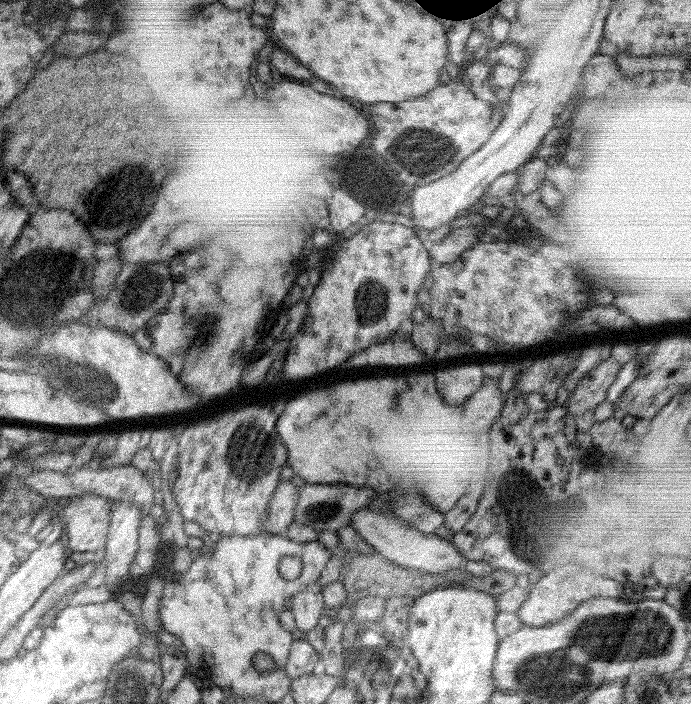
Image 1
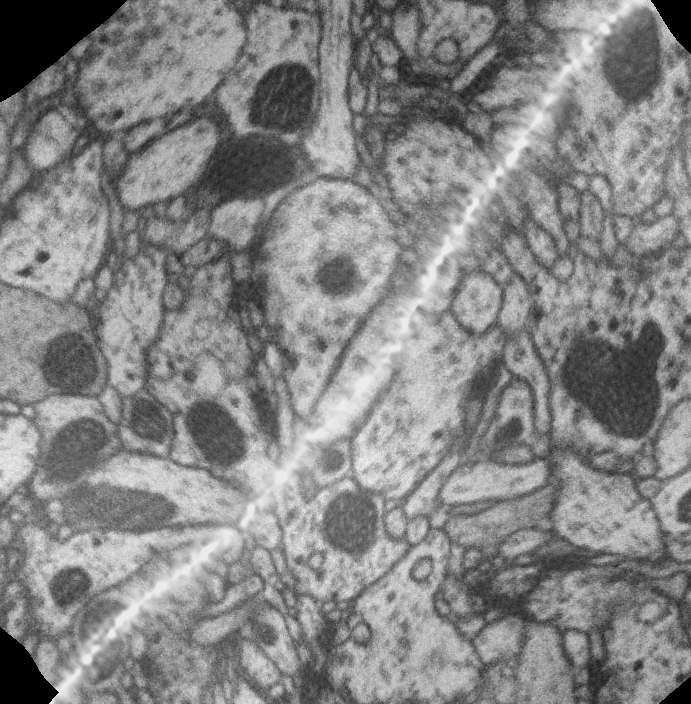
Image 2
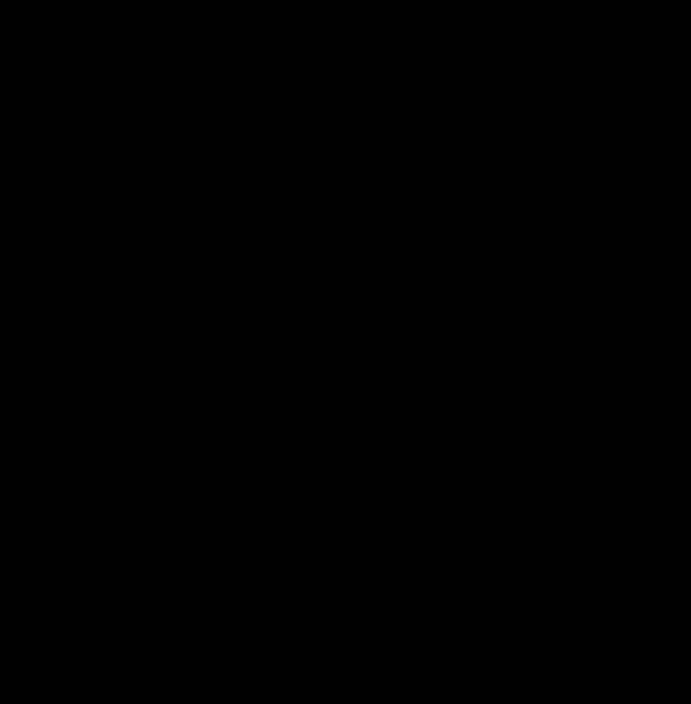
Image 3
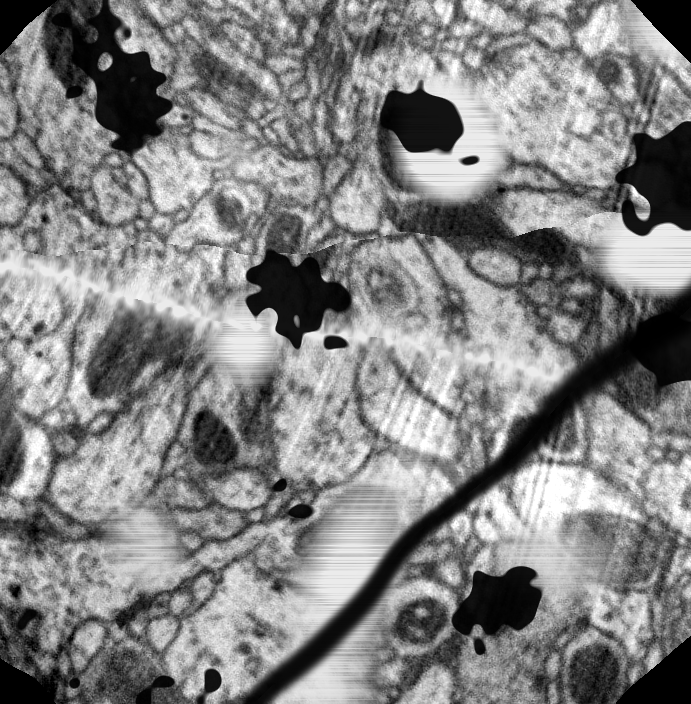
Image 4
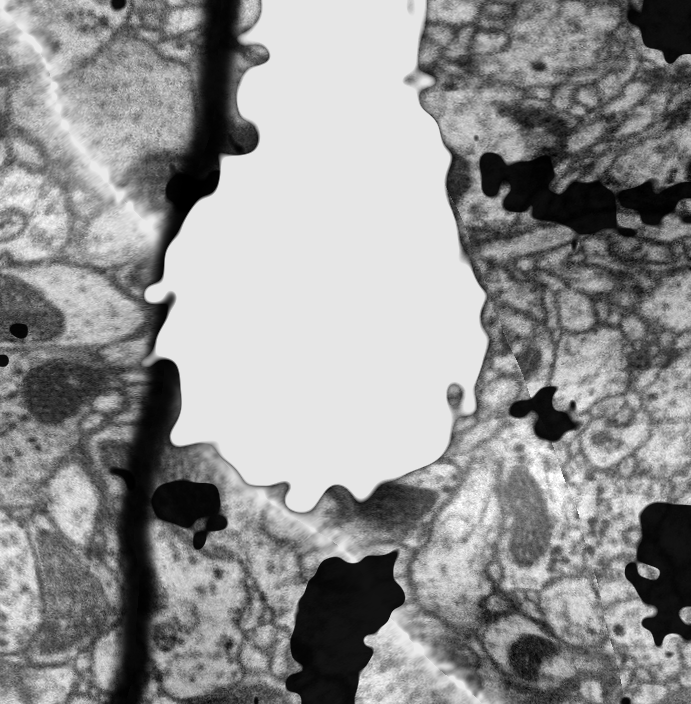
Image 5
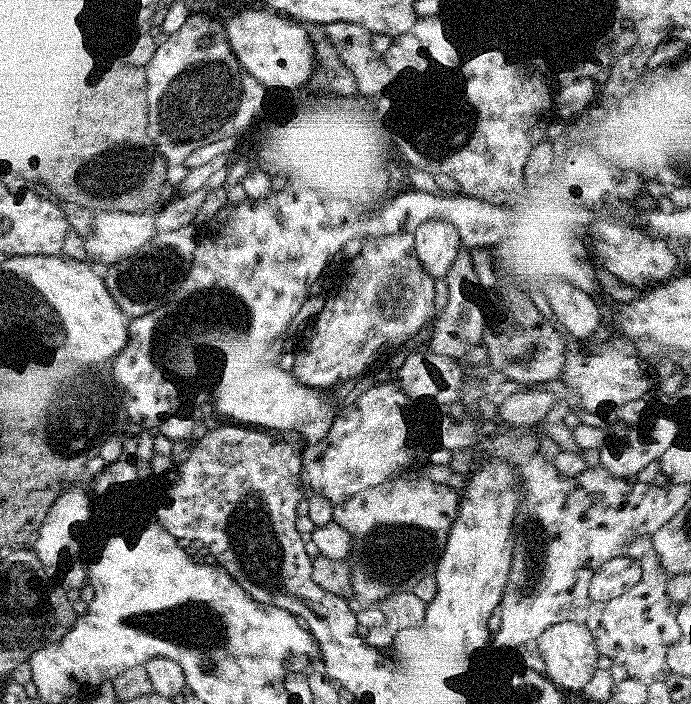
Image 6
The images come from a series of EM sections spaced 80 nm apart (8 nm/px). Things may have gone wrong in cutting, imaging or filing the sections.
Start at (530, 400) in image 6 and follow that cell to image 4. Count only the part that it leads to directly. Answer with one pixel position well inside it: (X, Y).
(239, 272)

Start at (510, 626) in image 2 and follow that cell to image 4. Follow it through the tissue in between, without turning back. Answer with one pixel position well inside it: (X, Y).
(162, 631)

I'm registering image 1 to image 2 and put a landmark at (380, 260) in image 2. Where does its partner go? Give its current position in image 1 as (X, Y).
(398, 312)

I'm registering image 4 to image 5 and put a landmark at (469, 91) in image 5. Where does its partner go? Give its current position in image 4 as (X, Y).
(422, 49)

